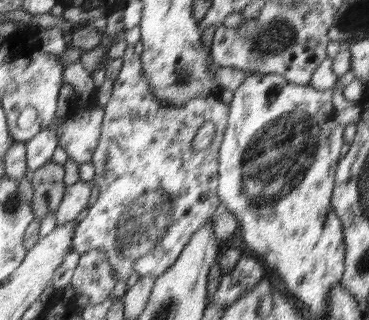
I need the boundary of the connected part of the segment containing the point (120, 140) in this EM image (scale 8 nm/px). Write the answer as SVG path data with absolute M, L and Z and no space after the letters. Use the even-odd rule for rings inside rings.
M140 41L130 47L126 45L121 57L123 65L114 82L110 99L103 109L101 135L91 159L95 167L95 176L91 183L100 189L99 196L92 207L88 208L86 217L77 225L71 245L71 249L78 253L101 249L106 254L112 272L122 281L127 281L133 272L139 276L152 275L155 278L166 273L182 253L190 236L221 205L217 196L218 150L228 125L229 105L214 96L195 97L182 107L165 106L152 93L144 78L140 61L142 49ZM204 121L214 123L215 137L208 148L196 152L193 139Z

